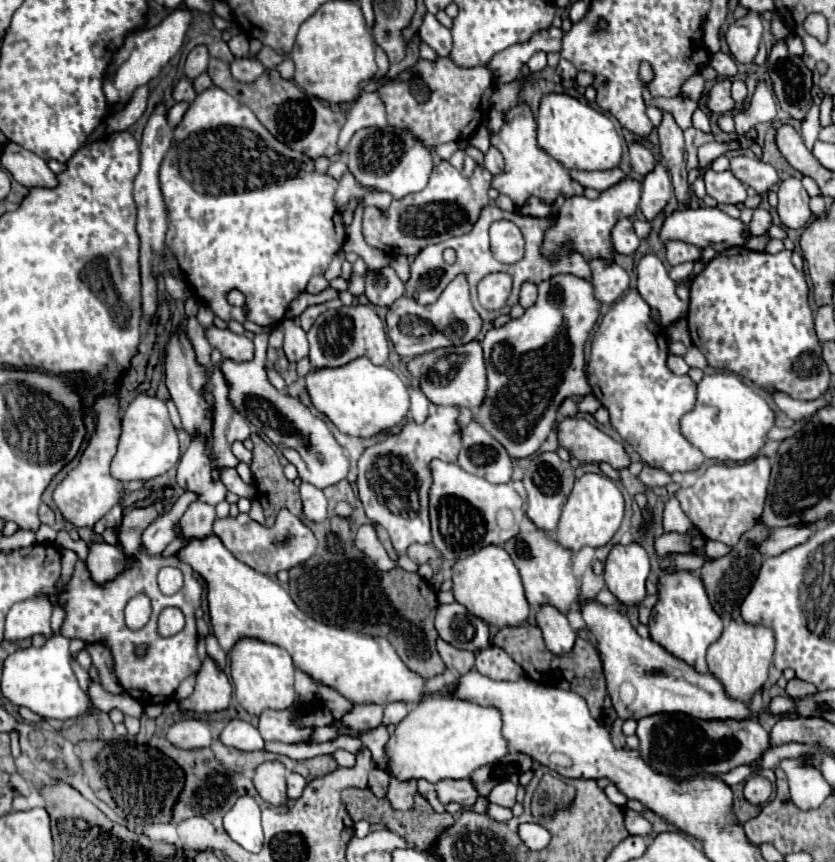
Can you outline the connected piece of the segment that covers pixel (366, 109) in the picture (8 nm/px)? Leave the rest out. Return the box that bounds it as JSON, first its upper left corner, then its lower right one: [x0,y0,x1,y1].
[338,92,386,150]

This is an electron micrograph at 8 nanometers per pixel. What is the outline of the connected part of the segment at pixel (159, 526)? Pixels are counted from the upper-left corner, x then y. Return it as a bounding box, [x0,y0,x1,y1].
[142,492,198,556]

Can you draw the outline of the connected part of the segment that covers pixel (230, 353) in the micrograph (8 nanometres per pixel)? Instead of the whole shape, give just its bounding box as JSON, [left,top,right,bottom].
[204,326,254,362]

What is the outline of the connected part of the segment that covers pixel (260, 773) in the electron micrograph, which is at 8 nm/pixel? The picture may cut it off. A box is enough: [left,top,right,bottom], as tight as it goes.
[254,760,288,806]

